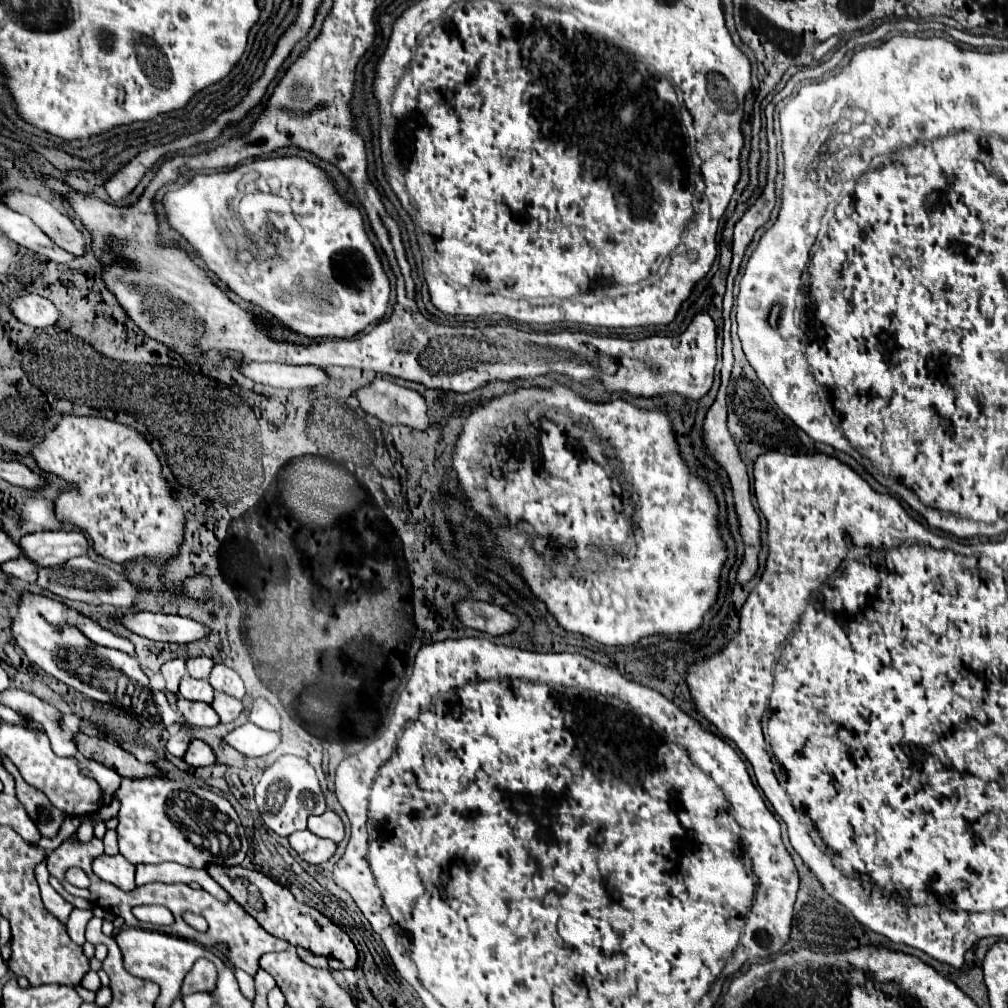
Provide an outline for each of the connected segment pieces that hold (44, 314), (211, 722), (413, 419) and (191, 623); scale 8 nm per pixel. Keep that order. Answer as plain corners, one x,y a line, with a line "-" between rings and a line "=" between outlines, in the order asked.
25,294
21,298
13,298
9,308
23,324
29,324
33,328
55,326
61,316
57,306
39,294
=
177,700
179,710
183,712
185,720
193,726
217,726
219,724
219,716
213,712
213,708
209,704
203,702
191,702
191,700
=
377,378
367,388
359,390
357,396
363,410
385,424
405,424
415,430
427,428
427,404
413,390
=
137,612
123,618
123,624
137,632
139,636
163,642
195,642
211,634
209,628
203,628
197,620
185,616
171,616
171,614
151,614
151,612

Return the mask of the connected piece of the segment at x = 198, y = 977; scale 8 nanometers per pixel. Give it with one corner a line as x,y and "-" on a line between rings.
201,958
191,972
185,976
183,982
183,994
193,994
193,992
201,992
201,990
213,990
215,986
215,978
217,978
217,970
209,960

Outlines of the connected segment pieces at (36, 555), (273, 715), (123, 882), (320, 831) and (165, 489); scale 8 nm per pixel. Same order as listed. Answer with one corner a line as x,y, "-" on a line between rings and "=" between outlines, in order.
55,530
35,532
19,540
25,556
39,566
61,566
75,556
87,556
89,540
79,530
=
255,698
253,700
249,720
253,724
265,728
265,730
279,730
279,726
281,726
281,716
279,716
277,708
265,698
=
101,854
93,862
93,870
99,878
115,884
121,890
133,890
135,888
135,866
121,854
115,854
115,856
=
327,810
321,816
311,816
307,828
321,838
333,840
335,844
339,844
343,840
343,822
333,810
=
63,416
59,426
43,440
41,446
33,448
31,454
39,462
41,470
53,472
69,484
69,490
57,500
57,514
63,522
79,526
89,538
93,538
97,554
113,562
127,562
145,556
153,564
161,564
165,560
165,542
171,542
173,554
177,552
175,548
179,548
183,538
181,506
171,496
171,486
161,474
159,458
135,428
105,418

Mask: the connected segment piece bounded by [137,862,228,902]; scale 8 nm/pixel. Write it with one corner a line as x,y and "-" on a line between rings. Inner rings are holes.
165,862
165,864
159,864
159,866
137,866
137,884
147,884
147,882
166,884
169,884
169,882
171,884
197,882
202,889
221,900
221,902
228,900
228,893
201,868
185,868
185,866
173,864
173,862

